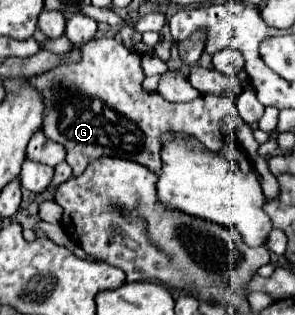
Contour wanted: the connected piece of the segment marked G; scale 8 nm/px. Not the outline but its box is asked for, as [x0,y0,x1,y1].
[30,39,242,177]

